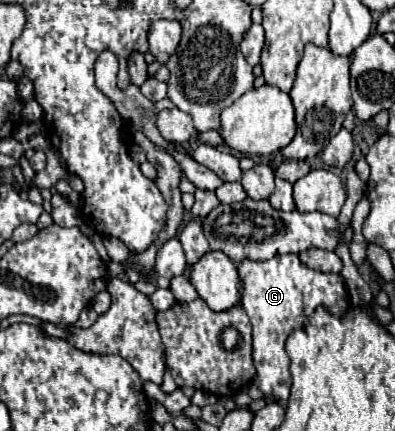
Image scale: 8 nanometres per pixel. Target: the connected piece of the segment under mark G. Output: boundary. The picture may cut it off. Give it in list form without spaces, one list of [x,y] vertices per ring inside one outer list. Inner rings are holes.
[[[281,255],[269,261],[249,261],[239,265],[243,281],[241,305],[251,319],[253,327],[253,365],[257,369],[253,383],[263,395],[285,403],[289,397],[291,375],[289,357],[285,353],[285,339],[297,327],[303,327],[315,307],[325,305],[331,313],[343,315],[349,307],[349,293],[341,273],[321,273],[305,267],[297,255]]]

